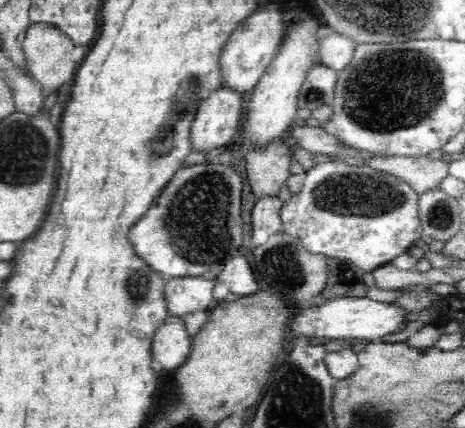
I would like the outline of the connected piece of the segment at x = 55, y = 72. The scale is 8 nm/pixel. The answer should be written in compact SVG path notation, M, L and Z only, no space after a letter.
M46 23L30 24L30 28L25 32L25 39L21 43L21 49L25 58L25 66L45 94L58 92L60 88L66 88L65 90L69 92L78 68L74 59L79 55L79 51L63 32Z

